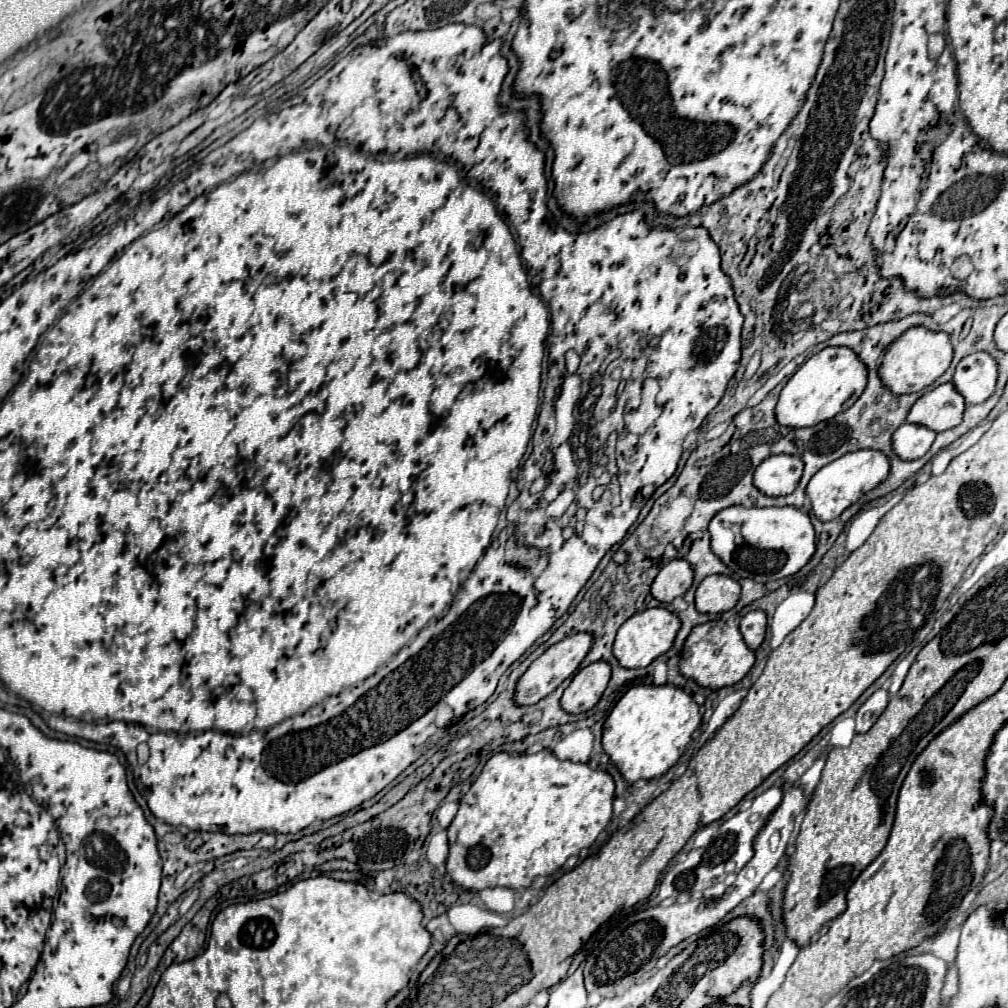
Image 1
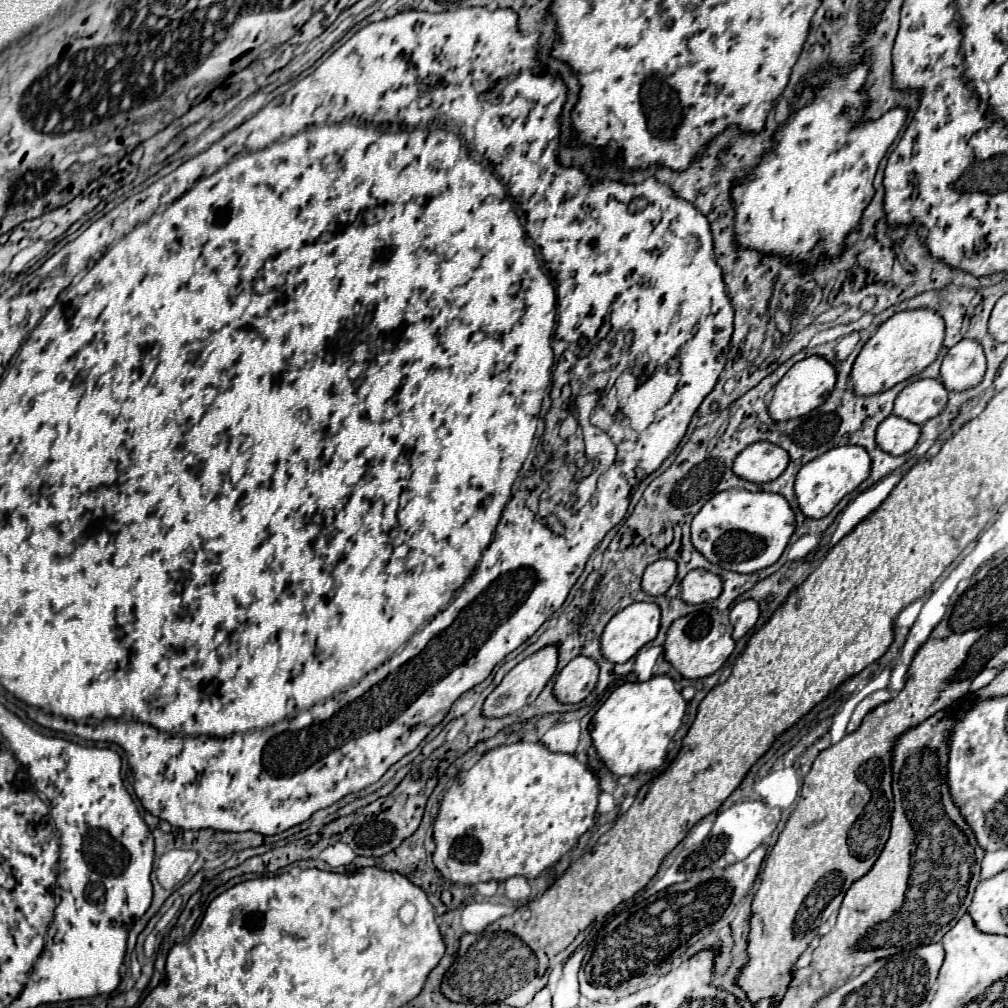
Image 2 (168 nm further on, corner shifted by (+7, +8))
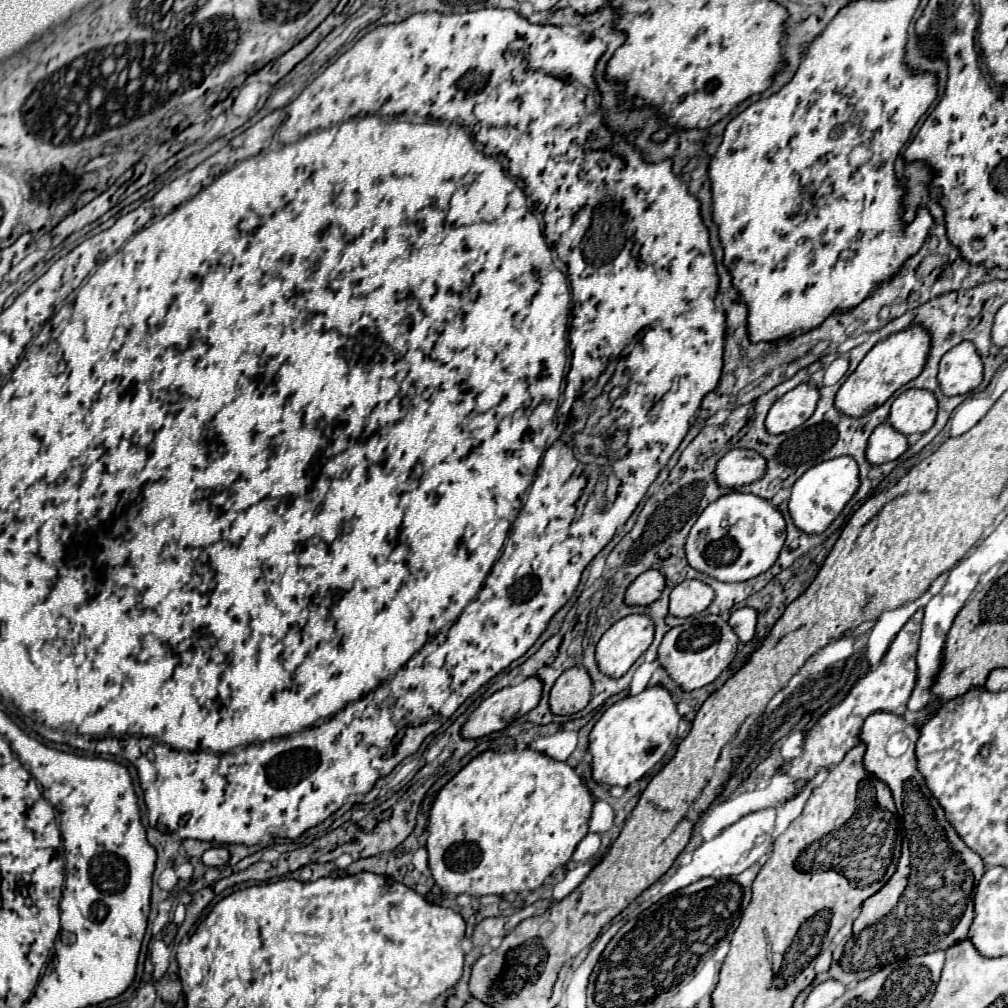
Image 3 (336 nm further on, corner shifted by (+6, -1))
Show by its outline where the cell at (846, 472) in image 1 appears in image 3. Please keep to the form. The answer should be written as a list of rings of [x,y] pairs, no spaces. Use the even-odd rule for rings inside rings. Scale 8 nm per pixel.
[[[836,457],[810,467],[794,485],[788,499],[788,511],[794,525],[804,533],[822,533],[852,499],[860,487],[858,463],[852,457]]]

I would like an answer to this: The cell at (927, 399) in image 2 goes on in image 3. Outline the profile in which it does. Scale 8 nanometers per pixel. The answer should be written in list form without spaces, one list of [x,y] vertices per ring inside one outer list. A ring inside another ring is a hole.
[[[908,389],[892,403],[888,423],[902,435],[926,433],[938,413],[938,401],[928,389]]]

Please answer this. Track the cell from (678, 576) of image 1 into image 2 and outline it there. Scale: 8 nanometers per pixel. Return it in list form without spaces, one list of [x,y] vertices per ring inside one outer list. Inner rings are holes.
[[[657,560],[645,568],[641,586],[647,594],[661,596],[675,582],[675,574],[677,574],[677,564],[673,560]]]

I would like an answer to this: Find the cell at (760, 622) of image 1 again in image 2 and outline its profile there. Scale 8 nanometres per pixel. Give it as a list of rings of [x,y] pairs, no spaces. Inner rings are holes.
[[[741,600],[731,610],[731,624],[733,624],[733,638],[739,640],[745,636],[759,618],[759,604],[755,600]]]

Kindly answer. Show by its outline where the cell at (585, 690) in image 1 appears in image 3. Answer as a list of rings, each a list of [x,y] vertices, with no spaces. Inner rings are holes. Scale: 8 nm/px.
[[[584,667],[566,669],[550,691],[550,711],[556,715],[574,715],[592,699],[592,679]]]

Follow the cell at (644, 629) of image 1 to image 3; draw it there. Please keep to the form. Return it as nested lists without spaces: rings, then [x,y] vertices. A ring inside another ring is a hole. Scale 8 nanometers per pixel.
[[[628,615],[616,621],[596,645],[596,661],[604,675],[622,677],[650,647],[654,621],[648,615]]]

